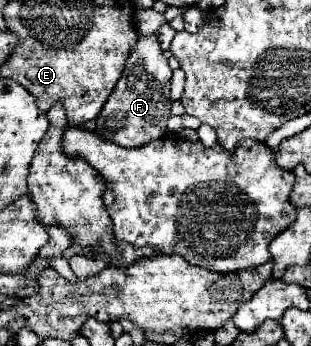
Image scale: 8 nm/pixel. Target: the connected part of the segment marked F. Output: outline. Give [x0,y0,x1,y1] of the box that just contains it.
[96,36,172,148]

